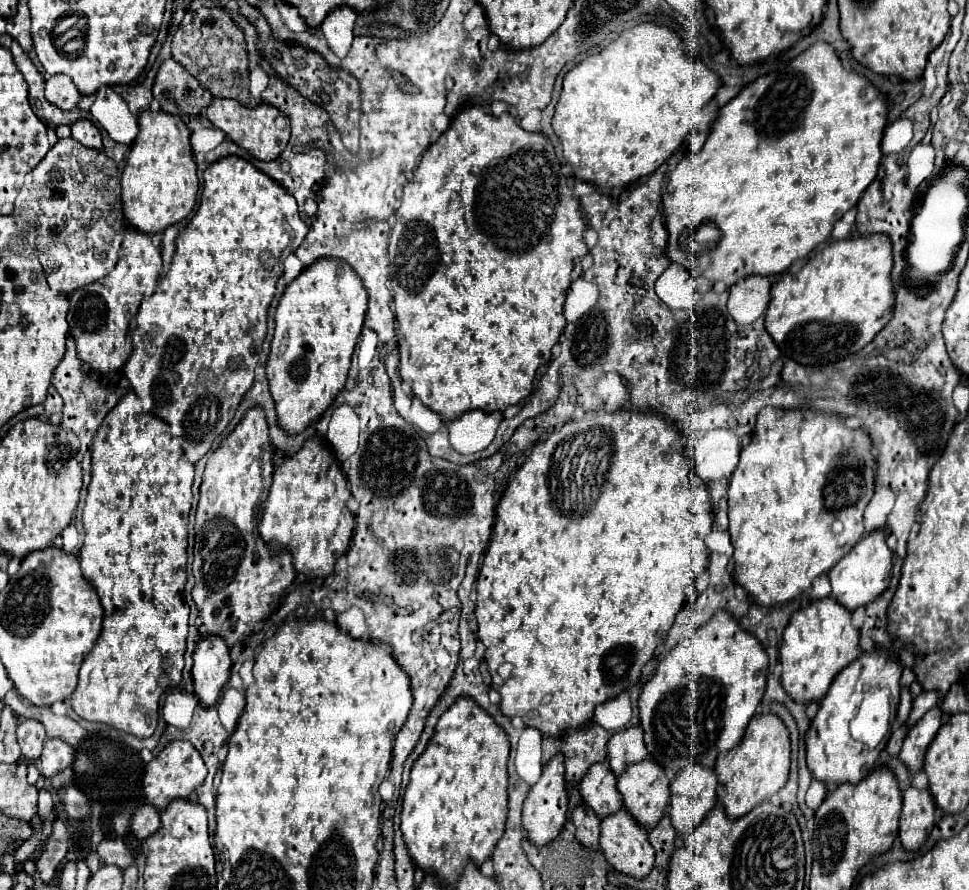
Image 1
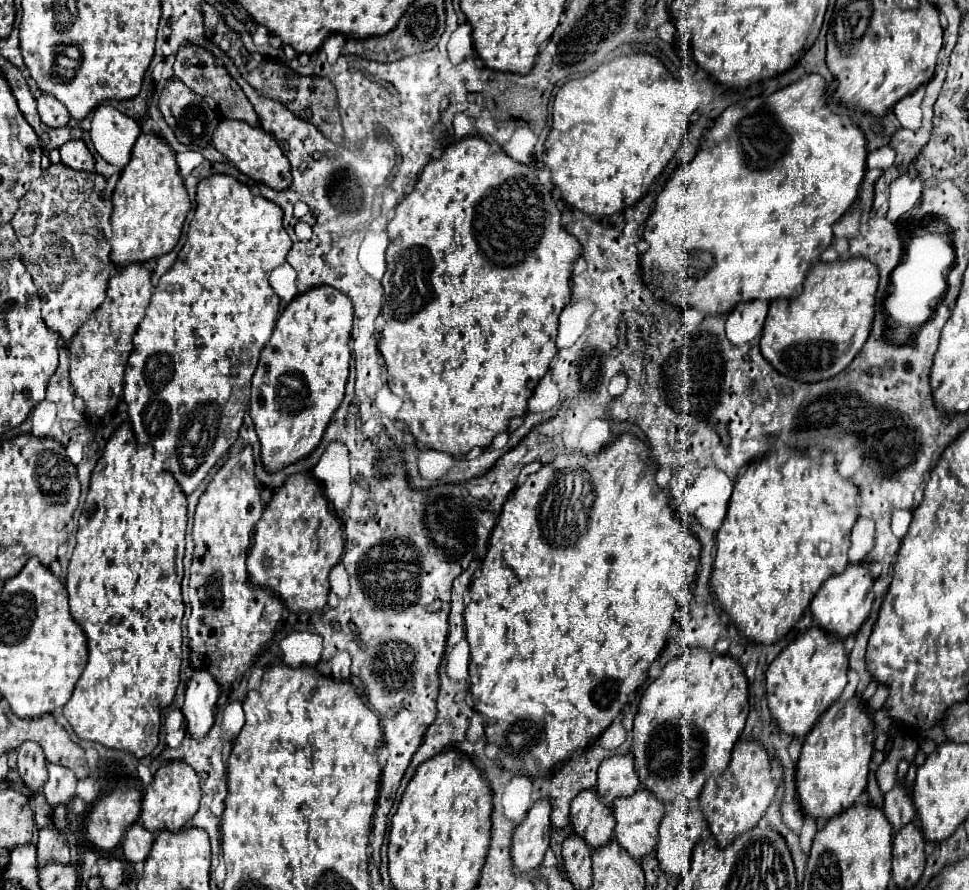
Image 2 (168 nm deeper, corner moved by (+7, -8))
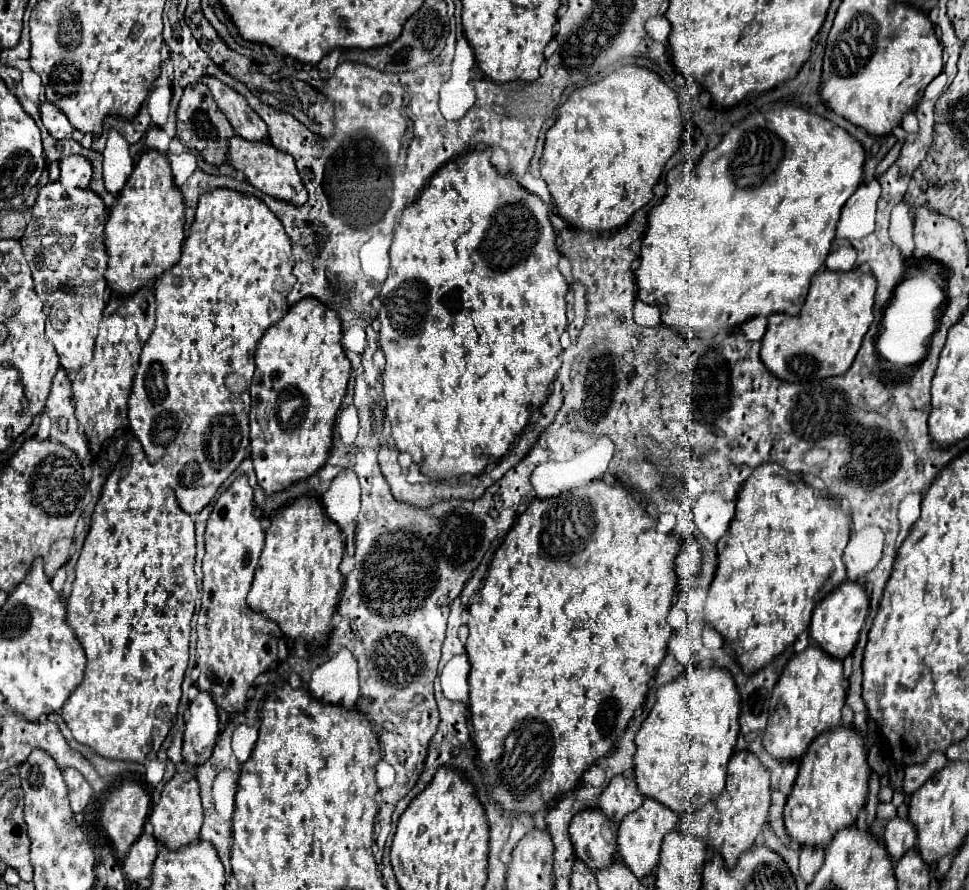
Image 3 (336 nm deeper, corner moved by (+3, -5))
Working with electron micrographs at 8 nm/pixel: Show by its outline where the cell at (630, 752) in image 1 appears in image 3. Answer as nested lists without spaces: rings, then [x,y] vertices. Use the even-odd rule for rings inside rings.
[[[614,776],[608,788],[602,792],[598,808],[602,814],[612,820],[614,824],[620,824],[622,818],[642,806],[644,798],[638,794],[634,778],[624,778],[624,776]]]

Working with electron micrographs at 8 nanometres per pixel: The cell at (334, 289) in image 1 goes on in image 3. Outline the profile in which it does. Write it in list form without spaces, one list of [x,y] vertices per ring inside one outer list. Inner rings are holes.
[[[300,300],[294,308],[288,308],[286,316],[266,330],[254,352],[256,372],[252,378],[250,394],[250,456],[254,462],[256,478],[266,496],[284,492],[288,486],[310,478],[318,472],[332,448],[332,430],[336,422],[336,412],[346,394],[350,378],[350,360],[346,358],[342,346],[342,326],[338,314],[318,300]]]

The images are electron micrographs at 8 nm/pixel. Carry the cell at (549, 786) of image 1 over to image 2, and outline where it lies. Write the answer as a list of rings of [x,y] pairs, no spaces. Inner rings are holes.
[[[542,797],[514,829],[512,859],[516,871],[526,873],[542,865],[544,853],[550,847],[550,811],[548,797]]]

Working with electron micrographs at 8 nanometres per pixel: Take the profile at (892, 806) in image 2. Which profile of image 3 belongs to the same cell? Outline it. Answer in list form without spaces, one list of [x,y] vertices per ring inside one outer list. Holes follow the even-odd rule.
[[[894,818],[888,822],[884,832],[884,846],[896,864],[906,852],[910,852],[916,846],[916,834],[914,826],[908,818]]]

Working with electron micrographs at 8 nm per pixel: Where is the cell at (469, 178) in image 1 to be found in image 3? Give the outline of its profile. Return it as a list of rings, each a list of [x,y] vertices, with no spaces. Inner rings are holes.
[[[490,148],[476,150],[466,156],[460,156],[456,162],[440,168],[430,186],[420,194],[420,198],[410,204],[394,230],[390,244],[390,272],[382,290],[378,294],[382,308],[378,312],[380,320],[380,348],[386,356],[386,368],[382,372],[382,400],[384,414],[392,426],[392,438],[396,440],[396,448],[400,452],[408,452],[412,462],[420,466],[420,472],[430,480],[456,480],[464,474],[478,476],[484,472],[488,462],[500,460],[506,456],[512,442],[522,434],[528,426],[534,412],[548,400],[548,386],[560,368],[560,336],[566,330],[566,292],[568,282],[558,270],[560,250],[556,246],[556,232],[548,218],[550,210],[542,200],[536,200],[528,192],[512,182],[510,178],[498,174],[498,170],[490,164]]]

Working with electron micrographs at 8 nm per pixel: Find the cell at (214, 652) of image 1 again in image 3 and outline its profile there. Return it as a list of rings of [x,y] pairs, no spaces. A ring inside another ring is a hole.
[[[200,692],[196,700],[190,704],[190,716],[184,730],[184,744],[182,744],[182,758],[190,766],[202,766],[218,740],[218,710],[216,704]]]

